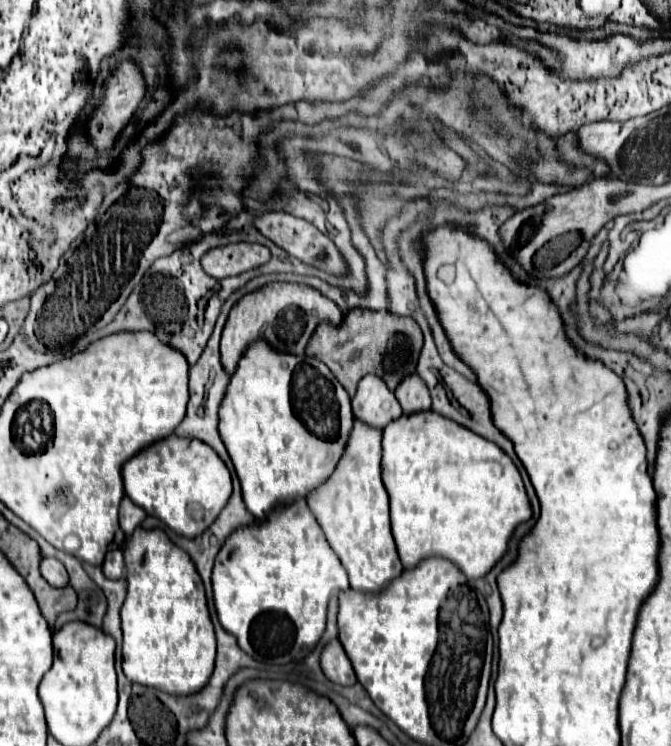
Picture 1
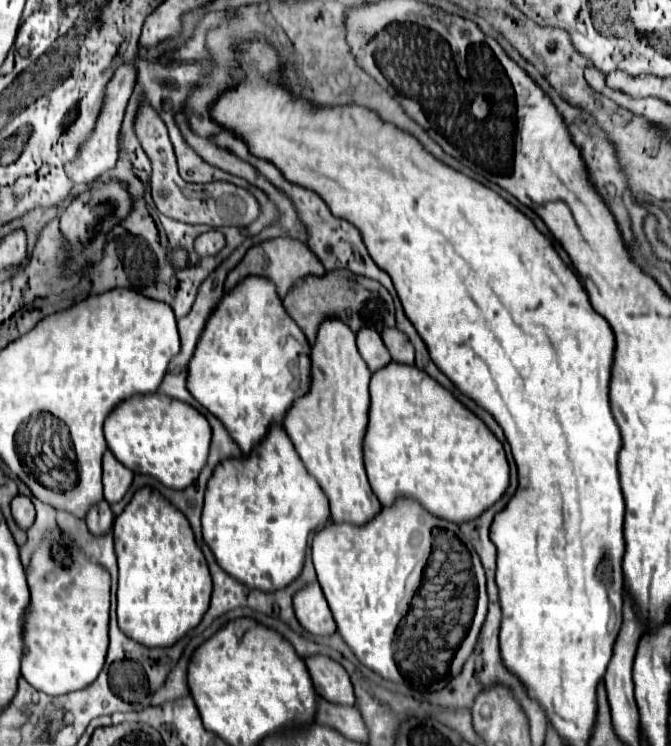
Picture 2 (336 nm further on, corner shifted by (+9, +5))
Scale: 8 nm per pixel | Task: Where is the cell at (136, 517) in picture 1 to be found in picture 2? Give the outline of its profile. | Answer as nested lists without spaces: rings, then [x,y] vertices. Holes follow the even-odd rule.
[[[110,451],[104,453],[102,467],[104,467],[104,499],[108,503],[116,503],[128,491],[134,473],[128,467],[120,465]]]

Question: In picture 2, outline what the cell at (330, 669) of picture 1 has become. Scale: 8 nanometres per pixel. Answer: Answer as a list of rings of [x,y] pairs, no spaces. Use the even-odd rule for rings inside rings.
[[[316,581],[304,585],[292,597],[294,611],[300,625],[314,635],[330,635],[336,631],[336,623],[332,619],[326,597]]]

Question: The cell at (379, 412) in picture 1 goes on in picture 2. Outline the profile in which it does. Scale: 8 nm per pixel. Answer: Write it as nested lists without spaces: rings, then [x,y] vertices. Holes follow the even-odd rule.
[[[368,327],[360,329],[356,335],[356,343],[358,343],[358,351],[364,357],[364,361],[368,363],[370,371],[376,371],[376,369],[388,365],[388,361],[392,361],[390,353],[376,329],[368,329]]]

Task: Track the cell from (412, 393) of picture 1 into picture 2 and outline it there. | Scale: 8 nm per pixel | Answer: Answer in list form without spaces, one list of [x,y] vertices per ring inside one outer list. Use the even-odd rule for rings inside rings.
[[[396,327],[384,329],[382,339],[384,339],[384,343],[386,343],[394,361],[414,365],[414,347],[408,341],[408,337],[404,333],[400,333],[400,329],[396,329]]]

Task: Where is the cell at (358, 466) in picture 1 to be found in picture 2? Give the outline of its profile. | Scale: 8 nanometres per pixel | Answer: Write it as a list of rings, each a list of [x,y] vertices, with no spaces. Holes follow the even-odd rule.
[[[332,317],[332,321],[320,323],[312,345],[312,389],[308,389],[308,397],[300,397],[300,401],[292,405],[292,411],[288,411],[288,417],[284,417],[284,429],[300,459],[330,501],[334,523],[348,521],[364,525],[382,507],[370,489],[362,461],[362,439],[370,407],[370,375],[366,361],[356,349],[356,335],[352,335],[352,329],[344,321]]]

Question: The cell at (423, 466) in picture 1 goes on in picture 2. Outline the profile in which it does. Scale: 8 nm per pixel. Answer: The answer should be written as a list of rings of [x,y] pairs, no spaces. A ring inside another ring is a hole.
[[[390,361],[372,373],[368,419],[364,465],[382,505],[388,507],[402,495],[414,497],[436,517],[464,523],[504,495],[508,463],[502,443],[484,421],[418,367]]]

